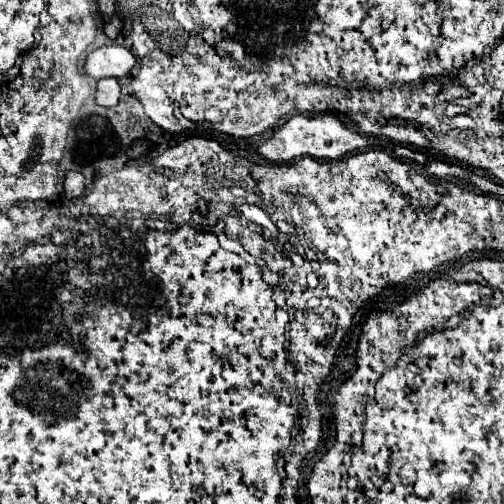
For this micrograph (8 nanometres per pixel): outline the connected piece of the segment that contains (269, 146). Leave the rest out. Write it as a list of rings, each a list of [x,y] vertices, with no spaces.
[[[295,115],[285,125],[281,125],[265,143],[261,143],[257,147],[257,153],[263,159],[269,159],[273,163],[287,163],[287,161],[291,161],[295,157],[303,157],[303,155],[309,155],[315,159],[341,159],[347,153],[367,149],[373,143],[375,143],[375,139],[359,135],[355,129],[343,125],[333,115],[321,115],[321,117]]]

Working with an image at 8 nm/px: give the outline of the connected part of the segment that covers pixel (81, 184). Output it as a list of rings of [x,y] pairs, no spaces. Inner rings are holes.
[[[67,171],[65,175],[65,197],[79,197],[85,189],[85,177],[79,171]]]

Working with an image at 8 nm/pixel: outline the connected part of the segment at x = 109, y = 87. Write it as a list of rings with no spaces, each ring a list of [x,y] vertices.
[[[101,79],[97,83],[97,95],[95,95],[95,101],[97,105],[103,105],[103,107],[113,107],[117,105],[119,101],[119,83],[117,79]]]

